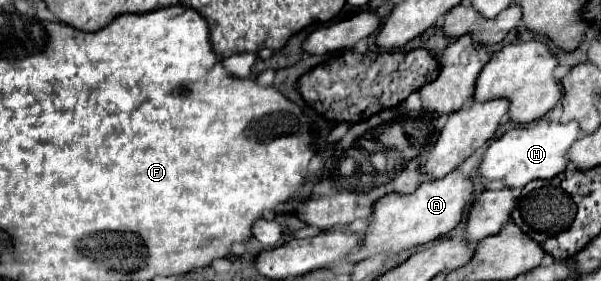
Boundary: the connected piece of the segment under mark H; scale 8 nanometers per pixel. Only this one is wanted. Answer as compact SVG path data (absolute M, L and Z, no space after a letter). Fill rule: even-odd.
M536 120L522 128L508 130L502 138L494 140L486 154L484 162L480 164L480 174L488 180L502 180L510 188L526 186L532 180L550 180L550 176L556 176L564 172L570 166L570 160L566 158L570 146L582 136L580 124L576 120L572 122L552 122L552 120Z

